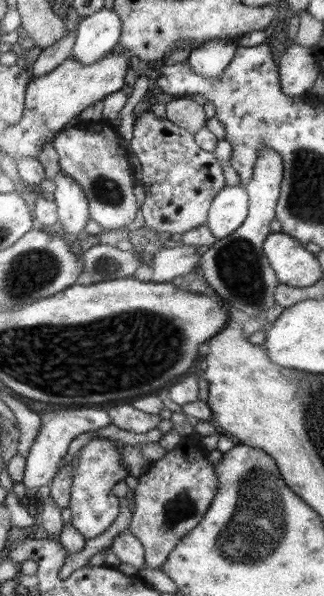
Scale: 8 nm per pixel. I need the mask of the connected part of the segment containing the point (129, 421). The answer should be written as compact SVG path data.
M131 404L113 406L113 408L107 410L107 416L111 418L111 424L113 426L137 434L143 434L148 430L153 430L160 420L158 415L145 413L145 411L141 412Z

